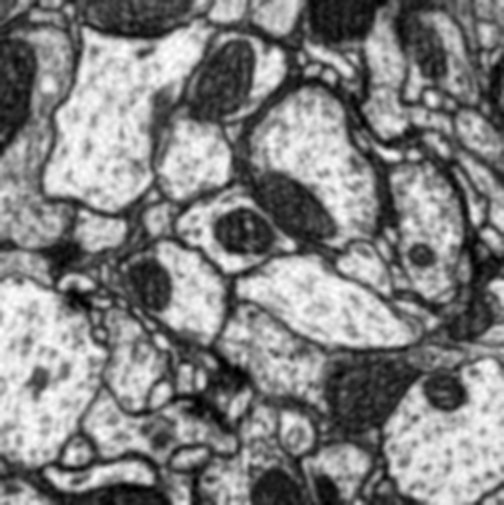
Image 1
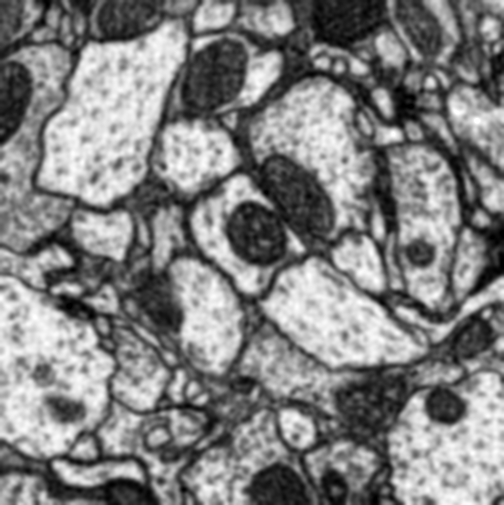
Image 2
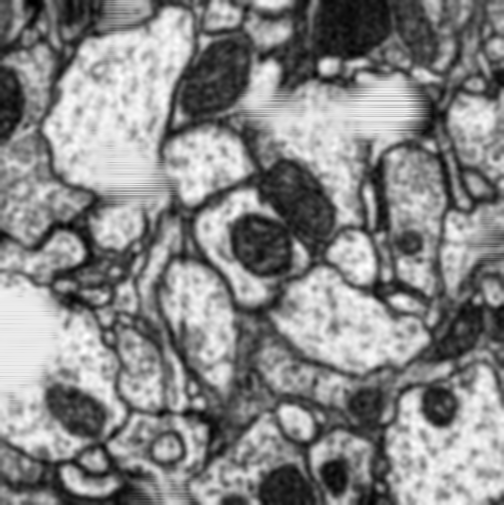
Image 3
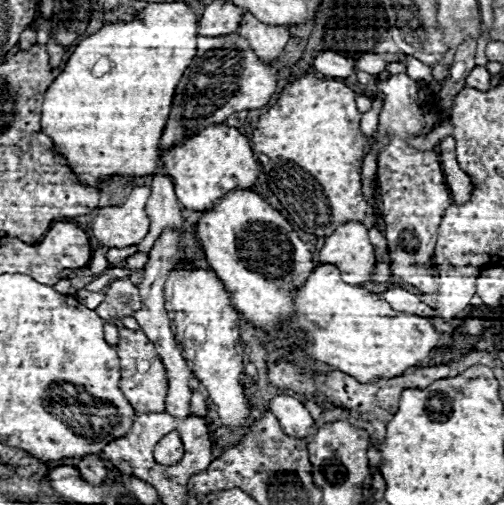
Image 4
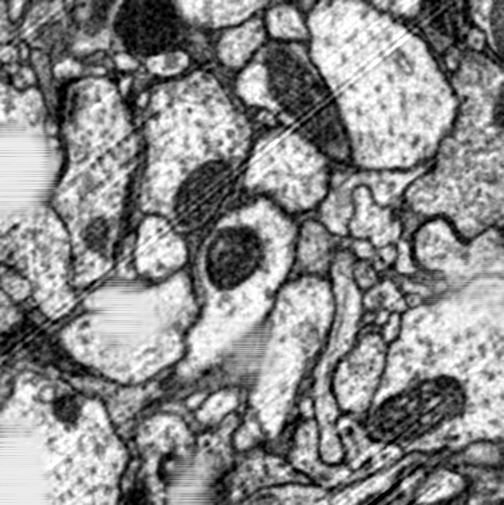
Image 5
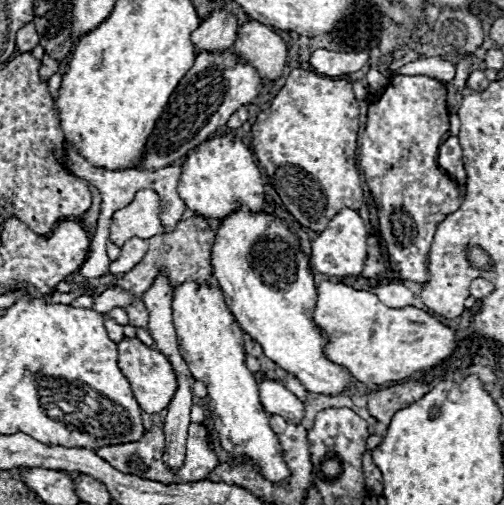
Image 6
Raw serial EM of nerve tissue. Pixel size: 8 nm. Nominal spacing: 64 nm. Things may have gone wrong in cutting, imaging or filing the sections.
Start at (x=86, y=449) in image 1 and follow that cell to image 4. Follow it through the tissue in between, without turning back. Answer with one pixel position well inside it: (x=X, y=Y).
(x=92, y=468)

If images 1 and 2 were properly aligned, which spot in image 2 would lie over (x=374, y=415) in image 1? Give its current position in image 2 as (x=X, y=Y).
(x=378, y=422)

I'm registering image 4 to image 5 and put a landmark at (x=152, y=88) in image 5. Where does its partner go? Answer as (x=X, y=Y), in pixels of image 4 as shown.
(x=351, y=88)

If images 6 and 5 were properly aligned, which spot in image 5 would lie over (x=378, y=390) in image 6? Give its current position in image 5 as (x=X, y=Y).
(x=125, y=390)

